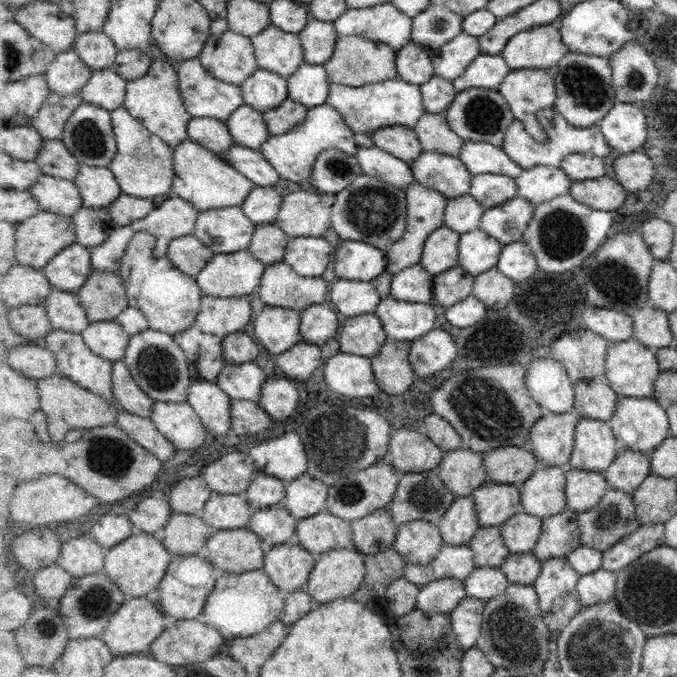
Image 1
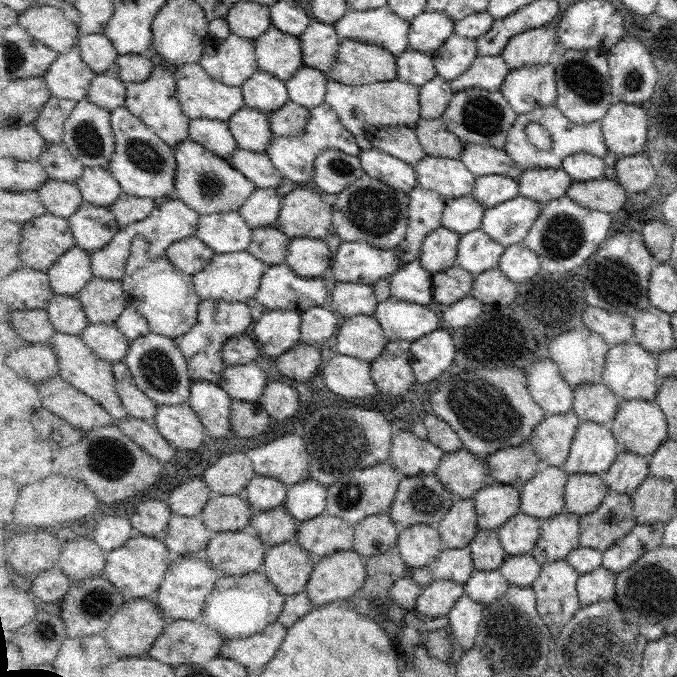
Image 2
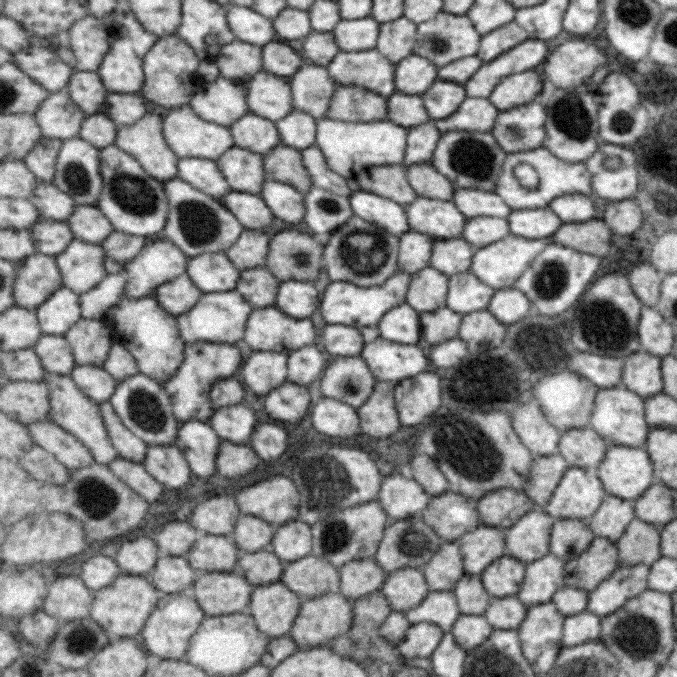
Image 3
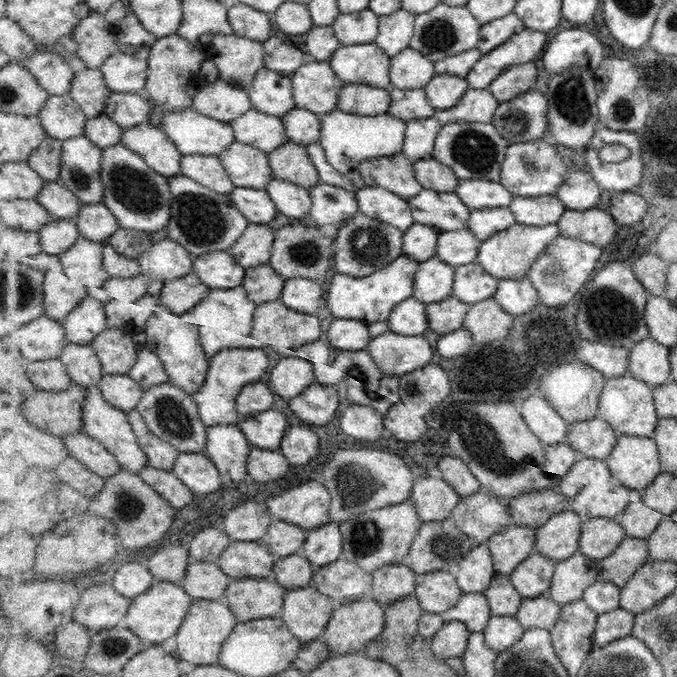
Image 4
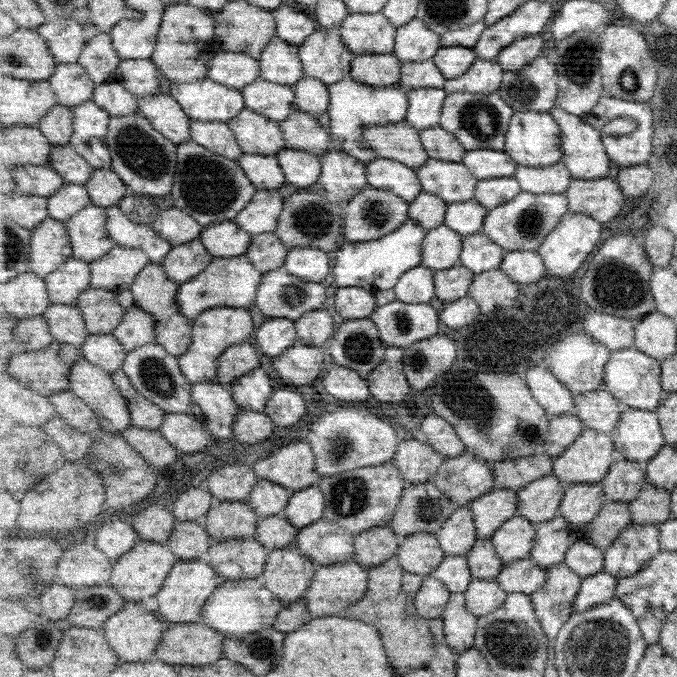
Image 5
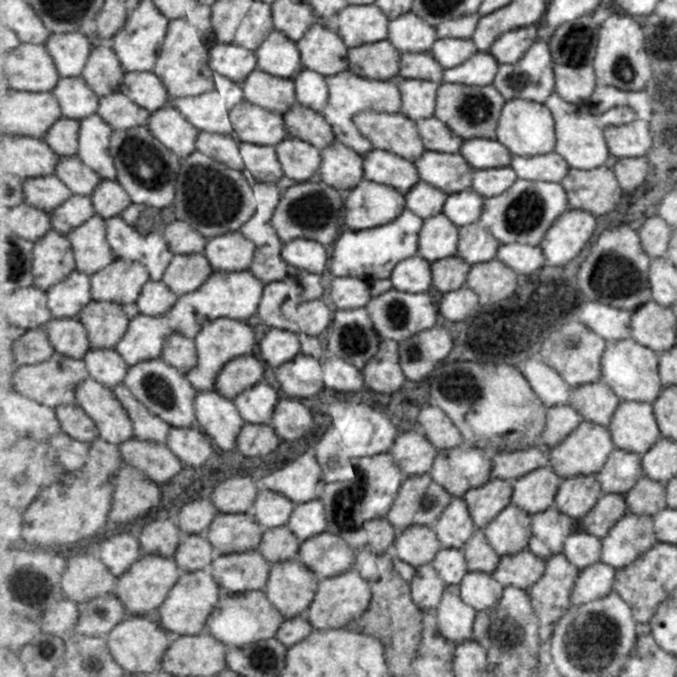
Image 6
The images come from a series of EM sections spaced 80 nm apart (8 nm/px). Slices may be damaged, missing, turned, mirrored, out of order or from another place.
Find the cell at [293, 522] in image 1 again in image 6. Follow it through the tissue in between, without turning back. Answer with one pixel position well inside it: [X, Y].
[280, 544]

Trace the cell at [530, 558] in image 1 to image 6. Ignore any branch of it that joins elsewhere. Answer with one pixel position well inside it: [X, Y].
[524, 570]

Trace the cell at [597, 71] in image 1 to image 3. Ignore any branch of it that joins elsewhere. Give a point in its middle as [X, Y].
[573, 124]

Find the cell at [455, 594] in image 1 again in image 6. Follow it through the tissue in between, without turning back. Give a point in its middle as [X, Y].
[429, 588]

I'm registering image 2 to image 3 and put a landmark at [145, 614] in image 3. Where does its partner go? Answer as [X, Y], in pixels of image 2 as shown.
[159, 576]

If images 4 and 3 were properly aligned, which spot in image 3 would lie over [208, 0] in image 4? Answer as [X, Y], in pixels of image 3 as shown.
[209, 3]

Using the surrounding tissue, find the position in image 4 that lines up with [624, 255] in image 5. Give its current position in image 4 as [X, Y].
[618, 284]

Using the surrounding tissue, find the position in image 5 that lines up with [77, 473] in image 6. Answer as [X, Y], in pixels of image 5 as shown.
[74, 463]

